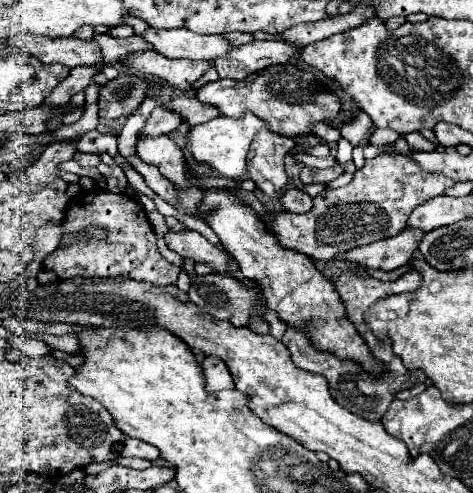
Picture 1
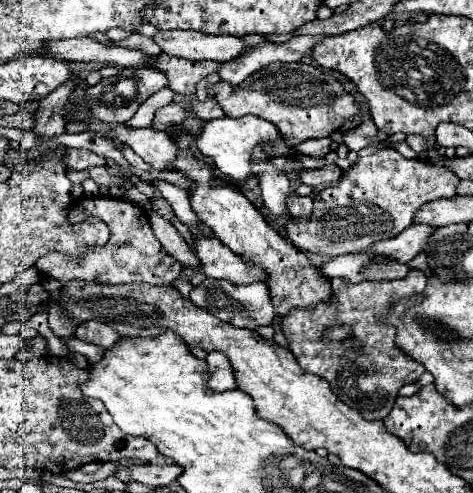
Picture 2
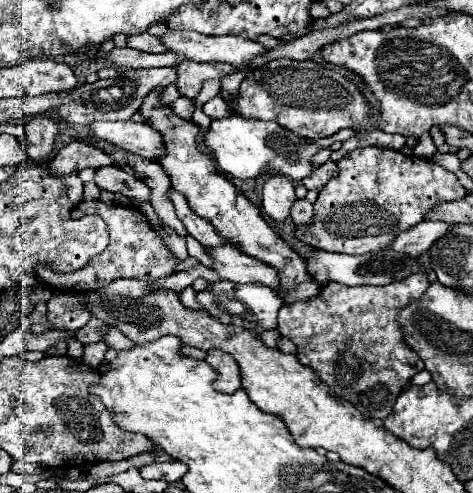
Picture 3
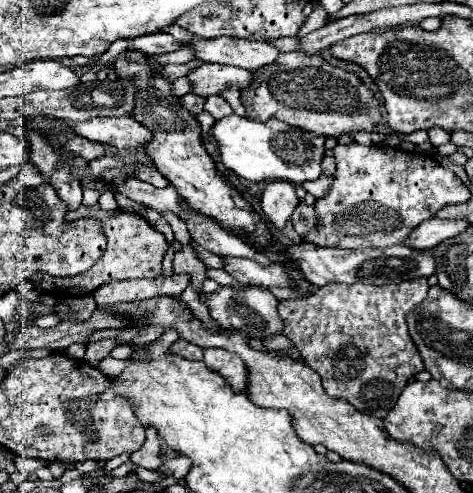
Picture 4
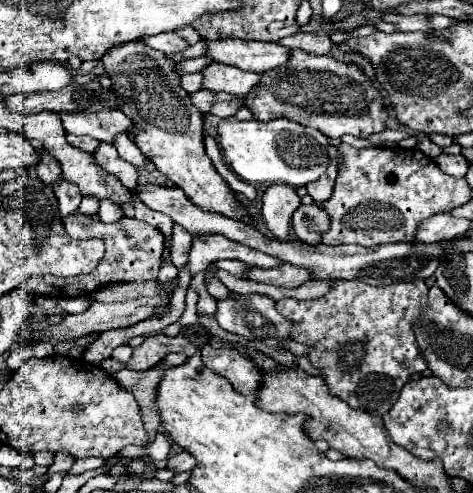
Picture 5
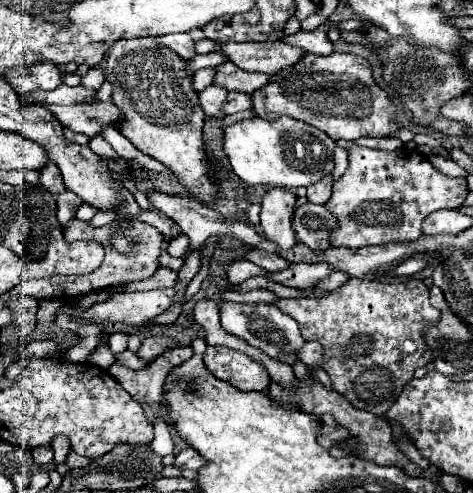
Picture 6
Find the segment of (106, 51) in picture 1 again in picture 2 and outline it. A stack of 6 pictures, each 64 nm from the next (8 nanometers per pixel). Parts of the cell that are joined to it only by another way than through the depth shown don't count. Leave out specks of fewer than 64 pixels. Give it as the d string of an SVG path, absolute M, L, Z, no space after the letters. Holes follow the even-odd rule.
M132 32L128 38L124 38L124 40L120 40L120 42L110 42L110 46L132 48L132 50L140 50L140 52L146 52L146 54L160 54L160 52L162 52L152 38L142 36L142 34L138 34L138 32ZM144 48L154 48L154 50L144 50Z

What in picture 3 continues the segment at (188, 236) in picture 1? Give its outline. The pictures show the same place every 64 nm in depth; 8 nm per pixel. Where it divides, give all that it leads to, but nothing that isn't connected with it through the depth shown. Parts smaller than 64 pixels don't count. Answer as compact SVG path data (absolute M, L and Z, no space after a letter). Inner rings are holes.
M222 244L216 248L204 248L208 256L212 258L212 270L218 272L224 280L236 282L236 284L250 284L258 282L264 286L270 286L272 290L278 288L278 274L274 268L258 262L256 258L250 258L242 254L240 250L234 250L230 244Z

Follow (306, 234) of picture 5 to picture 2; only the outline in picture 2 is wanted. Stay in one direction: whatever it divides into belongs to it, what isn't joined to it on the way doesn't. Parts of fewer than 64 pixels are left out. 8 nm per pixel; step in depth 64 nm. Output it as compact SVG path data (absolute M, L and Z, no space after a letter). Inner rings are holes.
M292 192L292 196L288 196L288 212L290 216L308 216L312 212L312 198Z

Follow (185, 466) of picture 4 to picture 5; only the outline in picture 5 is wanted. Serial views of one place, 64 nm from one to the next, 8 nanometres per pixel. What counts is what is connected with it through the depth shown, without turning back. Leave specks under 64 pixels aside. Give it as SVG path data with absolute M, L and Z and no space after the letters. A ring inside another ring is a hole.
M180 452L168 460L166 468L172 470L174 474L180 474L180 472L190 472L194 466L196 466L196 460L188 456L188 452Z

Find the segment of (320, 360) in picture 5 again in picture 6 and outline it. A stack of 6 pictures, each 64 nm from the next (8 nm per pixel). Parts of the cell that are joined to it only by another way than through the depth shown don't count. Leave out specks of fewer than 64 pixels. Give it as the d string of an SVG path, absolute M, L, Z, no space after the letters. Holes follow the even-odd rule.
M350 278L340 288L332 290L324 298L278 298L276 306L280 312L292 316L304 340L316 340L322 344L322 368L332 380L332 388L340 392L350 404L360 410L382 416L400 396L404 384L412 380L414 370L430 362L430 350L424 344L424 324L436 322L440 312L432 308L428 300L428 288L422 280L408 280L400 284L382 284Z

